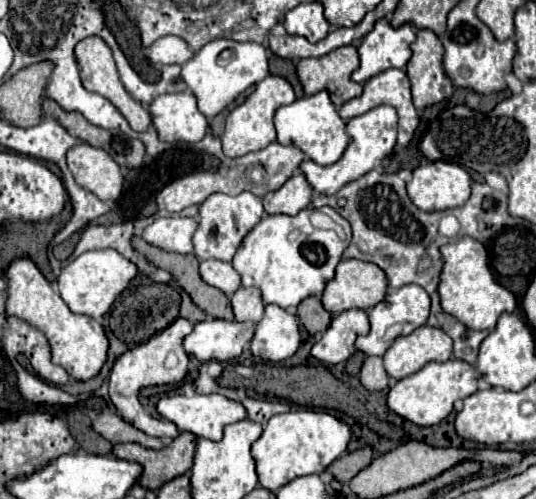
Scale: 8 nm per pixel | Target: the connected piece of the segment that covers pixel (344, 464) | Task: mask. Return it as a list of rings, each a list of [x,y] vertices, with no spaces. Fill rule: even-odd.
[[[363,447],[363,449],[357,449],[353,453],[345,453],[337,461],[333,461],[333,465],[329,467],[329,471],[335,475],[337,481],[349,483],[371,461],[373,461],[373,447]]]

